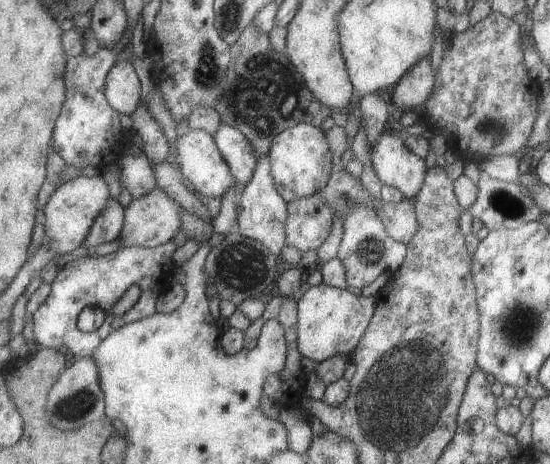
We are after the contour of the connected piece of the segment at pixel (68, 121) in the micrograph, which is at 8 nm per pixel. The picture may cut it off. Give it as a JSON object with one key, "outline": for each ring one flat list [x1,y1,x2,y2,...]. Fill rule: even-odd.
{"outline":[[130,33,122,37,116,49,98,47,98,51,90,55,69,56,66,72,66,103,57,121,53,135,53,147,66,160,67,165,78,169,92,165,102,171,116,166,124,154,128,144,120,113,110,105,106,95,107,77,118,61,118,55,130,43]]}

